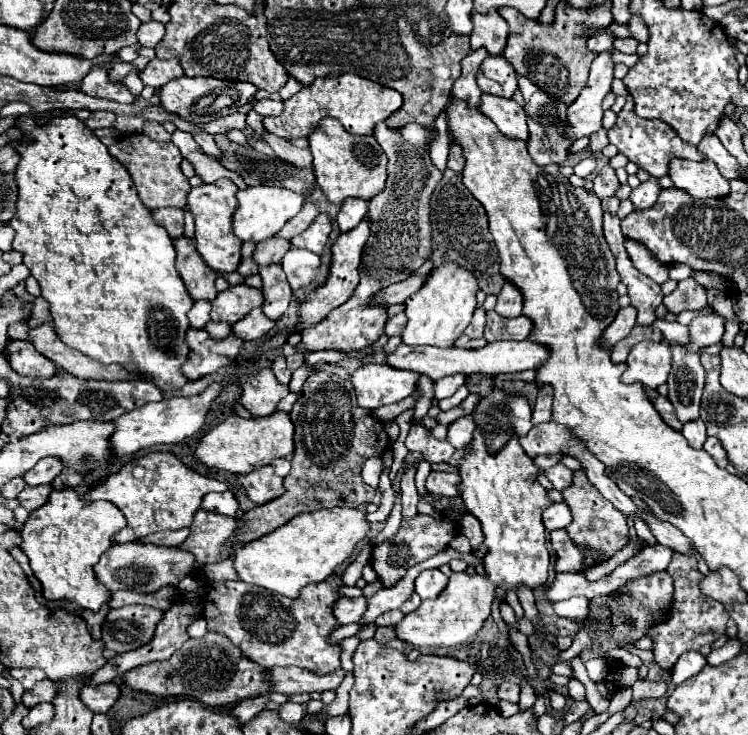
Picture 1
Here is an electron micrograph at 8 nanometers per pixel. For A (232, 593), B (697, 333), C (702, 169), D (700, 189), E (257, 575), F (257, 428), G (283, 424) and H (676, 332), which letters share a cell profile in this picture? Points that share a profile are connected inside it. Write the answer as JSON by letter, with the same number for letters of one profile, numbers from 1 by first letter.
{"A":1,"B":2,"C":3,"D":3,"E":4,"F":5,"G":5,"H":6}

